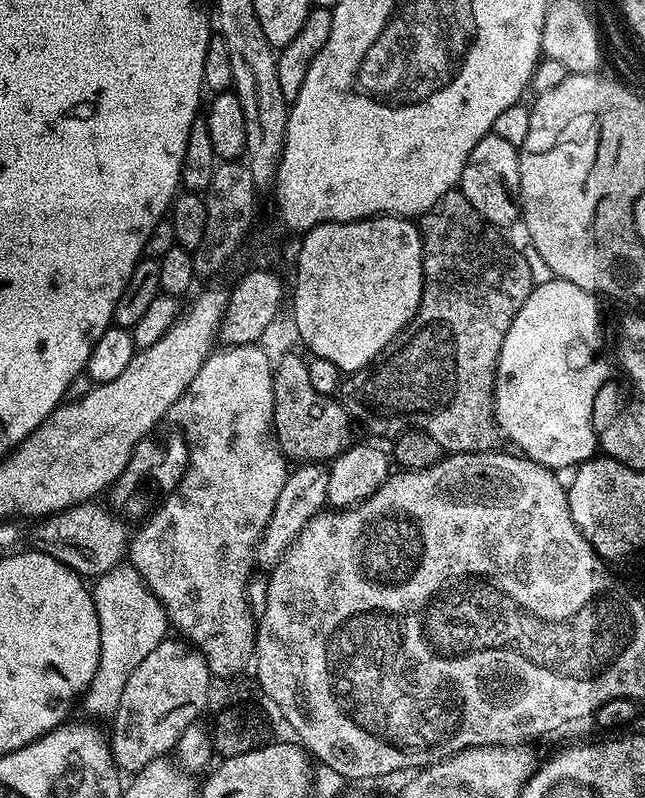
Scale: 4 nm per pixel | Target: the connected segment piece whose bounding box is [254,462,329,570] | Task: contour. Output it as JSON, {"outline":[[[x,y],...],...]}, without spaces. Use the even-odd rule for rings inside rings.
{"outline":[[[308,462],[299,465],[297,471],[291,471],[287,482],[283,484],[282,493],[275,502],[274,513],[270,516],[254,553],[255,563],[265,570],[276,567],[288,552],[292,543],[300,536],[305,525],[319,515],[327,505],[329,476],[327,469],[320,464]]]}

